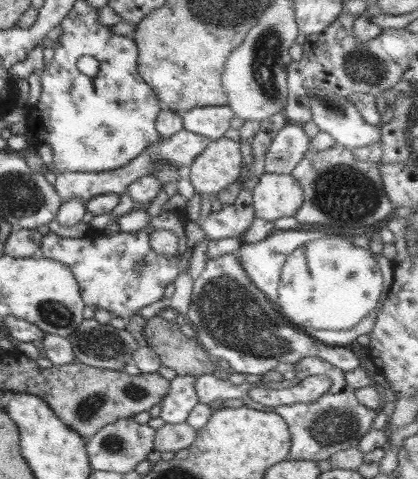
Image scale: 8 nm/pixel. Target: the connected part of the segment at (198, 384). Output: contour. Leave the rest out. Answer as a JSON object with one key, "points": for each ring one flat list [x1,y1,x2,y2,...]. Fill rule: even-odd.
{"points":[[212,374,197,376,195,380,195,390,199,403,209,405,220,399,222,399,222,401,236,399,242,400,248,408,258,408,258,410,264,412,264,406,258,404,258,402,254,402,254,400,248,396,250,388,254,388,254,384,250,384,250,382,246,382,246,384,232,384,228,378,220,379]]}

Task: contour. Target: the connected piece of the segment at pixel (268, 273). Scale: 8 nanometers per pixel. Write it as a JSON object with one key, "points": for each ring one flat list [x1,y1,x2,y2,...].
{"points":[[280,230,280,232,272,233,264,240,260,240,260,242,253,242,252,244,242,243,237,252,237,257,250,280,256,285,256,288,259,288,270,301,276,304,278,302,281,270,286,256,294,252,296,248,306,244,306,242,318,240,322,234,324,232,290,232,290,230]]}

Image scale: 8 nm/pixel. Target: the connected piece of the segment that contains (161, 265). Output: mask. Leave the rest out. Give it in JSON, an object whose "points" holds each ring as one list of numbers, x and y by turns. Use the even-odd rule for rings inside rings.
{"points":[[180,210,162,211,152,217,144,229,133,233,119,231,94,238,85,234,62,237,50,231,41,240,42,257,57,260,72,271,86,306,106,309,113,317,123,318,127,322,140,308,162,300,166,286,175,283,178,278,177,262,182,250,169,257,154,252,149,243,150,233,164,226,169,231,178,232,186,226,186,222,187,217,180,215],[139,266,141,271,137,273]]}

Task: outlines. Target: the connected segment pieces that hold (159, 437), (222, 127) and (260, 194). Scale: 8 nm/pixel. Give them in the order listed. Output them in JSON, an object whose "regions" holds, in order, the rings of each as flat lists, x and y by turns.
{"regions":[[[164,424,154,432,154,451,172,452,188,449,196,439,197,430,190,424]],[[224,106,191,108,181,113,184,129,213,140,224,136,230,128,230,120,235,117,233,110]],[[292,174,260,175,251,188,255,216,268,222,295,216,301,208,302,190]]]}

